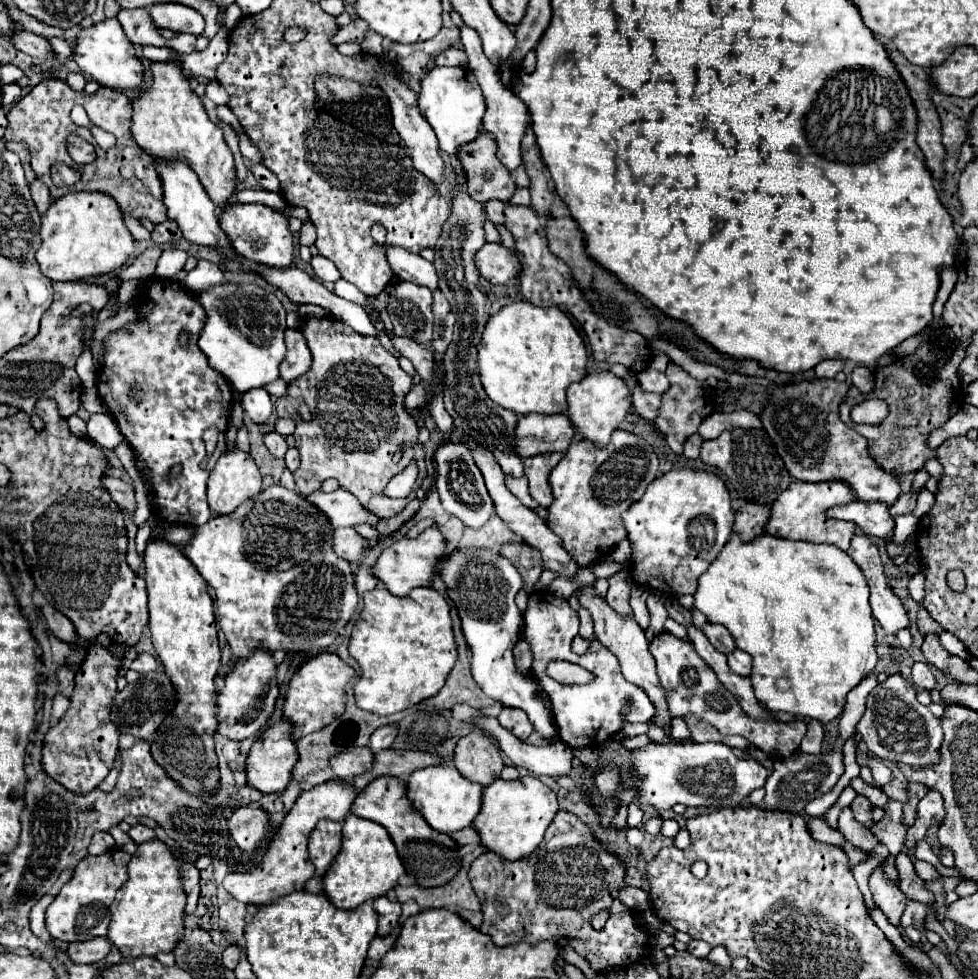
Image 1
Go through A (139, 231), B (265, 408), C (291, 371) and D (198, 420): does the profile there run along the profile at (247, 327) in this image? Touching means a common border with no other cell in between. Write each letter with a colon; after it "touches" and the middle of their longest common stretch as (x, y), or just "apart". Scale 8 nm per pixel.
A: apart
B: touches (251, 388)
C: touches (285, 353)
D: touches (201, 349)

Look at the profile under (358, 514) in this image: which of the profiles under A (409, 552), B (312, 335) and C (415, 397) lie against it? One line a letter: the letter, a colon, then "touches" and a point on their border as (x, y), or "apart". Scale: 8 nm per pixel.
A: apart
B: touches (361, 502)
C: apart

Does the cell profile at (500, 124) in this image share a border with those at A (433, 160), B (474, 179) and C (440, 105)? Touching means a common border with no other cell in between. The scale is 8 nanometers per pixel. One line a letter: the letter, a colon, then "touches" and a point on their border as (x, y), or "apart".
A: apart
B: touches (496, 151)
C: touches (482, 93)

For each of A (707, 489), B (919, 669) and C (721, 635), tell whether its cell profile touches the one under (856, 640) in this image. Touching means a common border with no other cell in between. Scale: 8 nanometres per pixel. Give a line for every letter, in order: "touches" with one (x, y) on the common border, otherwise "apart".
A: touches (711, 562)
B: apart
C: touches (727, 630)

